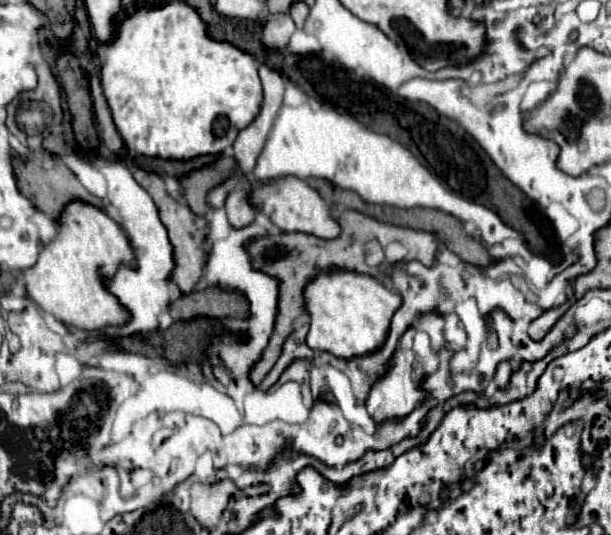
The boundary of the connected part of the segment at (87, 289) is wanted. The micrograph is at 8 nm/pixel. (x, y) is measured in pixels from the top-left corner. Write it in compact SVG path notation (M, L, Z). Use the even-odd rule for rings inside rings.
M68 205L66 221L62 221L62 229L54 237L54 241L44 245L38 257L38 263L32 269L24 271L22 275L24 275L30 297L38 303L42 311L48 311L50 315L54 315L58 321L62 321L68 327L94 331L94 329L108 327L108 325L124 325L130 321L130 311L102 283L102 279L114 277L118 267L122 265L136 267L136 257L126 235L120 231L116 221L110 219L102 209L94 205Z

